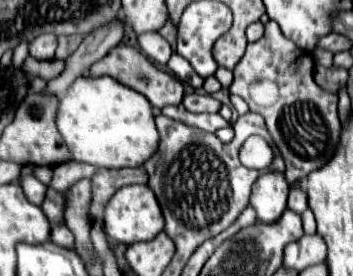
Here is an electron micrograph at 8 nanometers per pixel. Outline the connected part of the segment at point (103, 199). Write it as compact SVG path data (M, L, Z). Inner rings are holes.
M98 168L96 174L90 178L92 180L92 206L90 206L90 216L94 226L102 224L102 212L104 206L110 196L128 184L146 184L148 182L148 174L146 170L140 168L120 168L120 170L108 170L108 168Z

